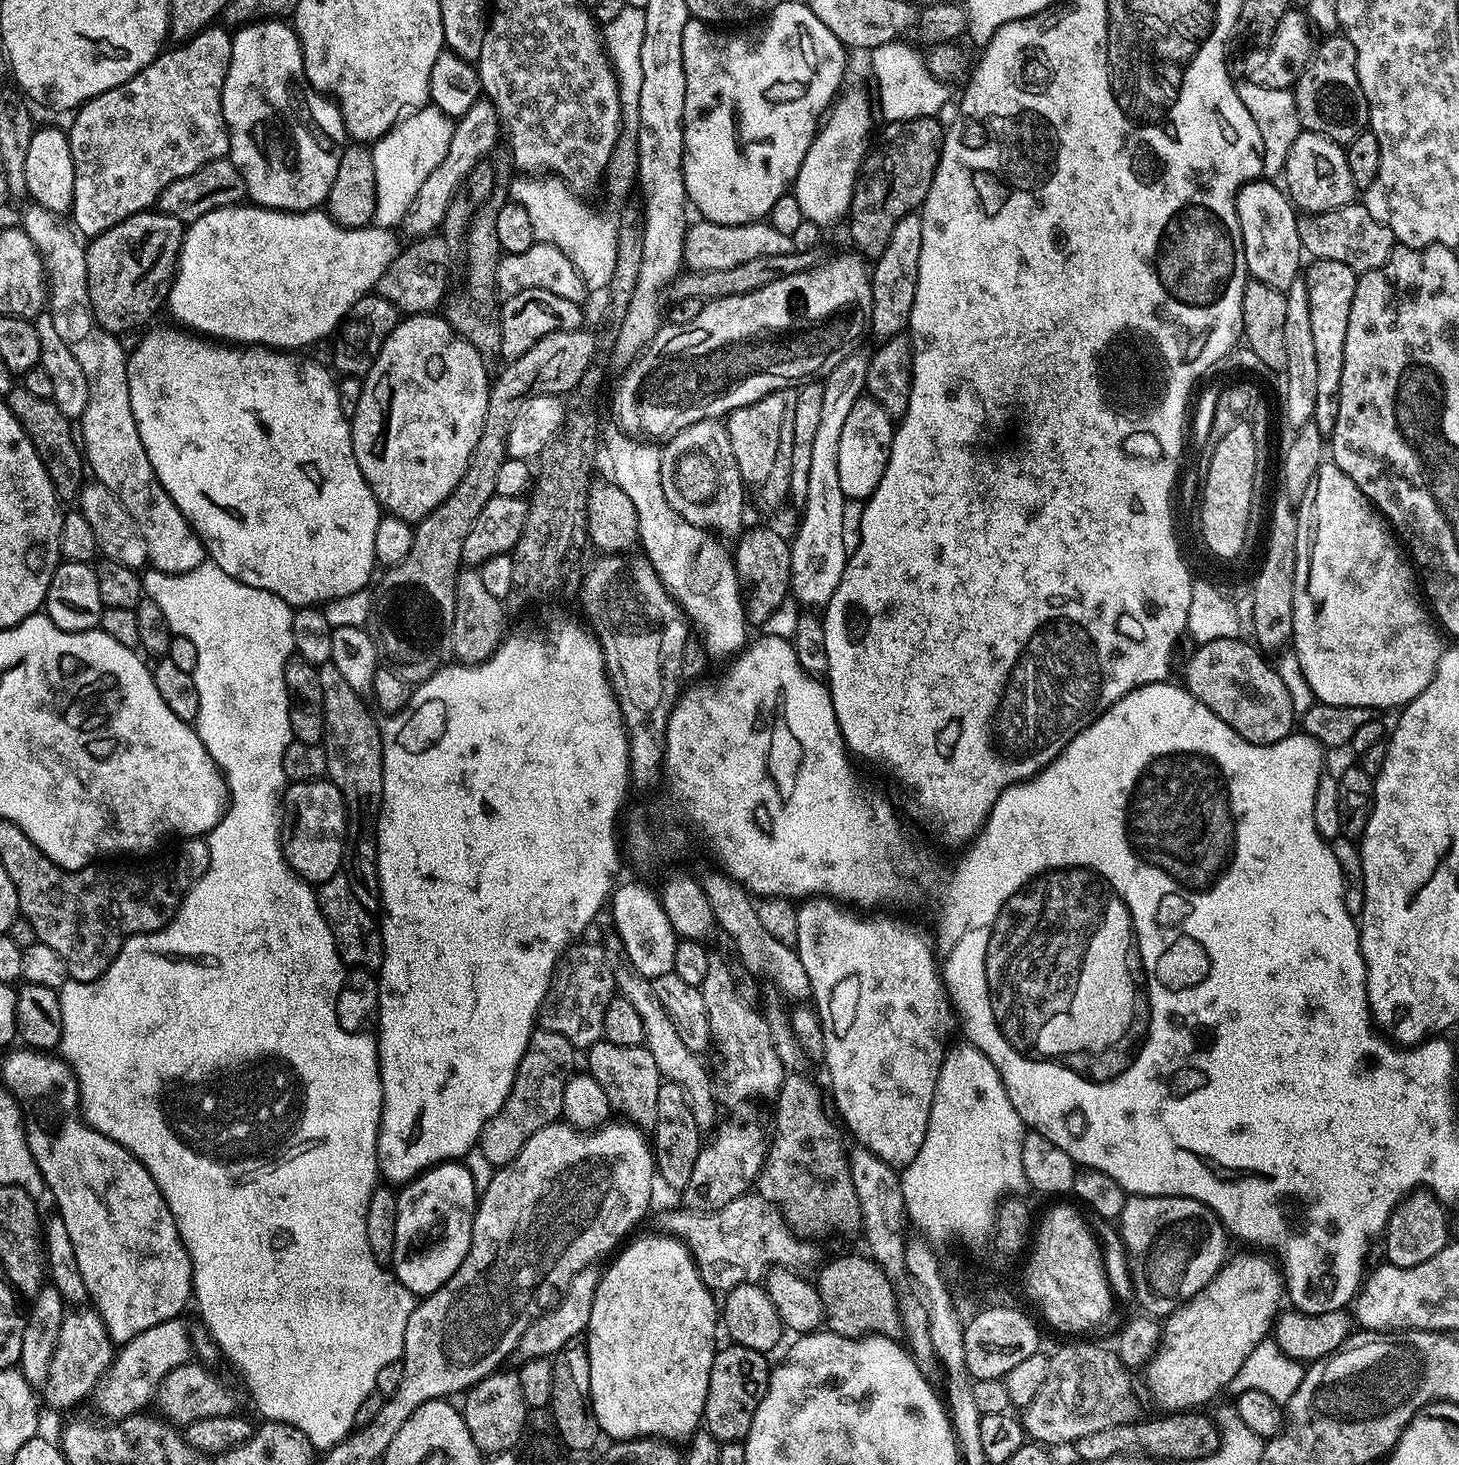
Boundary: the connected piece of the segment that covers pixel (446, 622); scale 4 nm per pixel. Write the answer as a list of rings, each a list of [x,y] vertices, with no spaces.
[[[577,330],[574,332],[551,332],[546,334],[546,338],[542,338],[534,346],[530,346],[530,350],[526,350],[526,354],[522,354],[522,358],[517,360],[509,360],[503,366],[500,377],[491,381],[488,389],[488,401],[486,402],[486,418],[482,422],[482,438],[478,438],[478,446],[474,446],[472,457],[470,458],[470,466],[466,466],[466,474],[462,474],[462,482],[458,482],[458,486],[454,486],[454,490],[446,498],[446,502],[442,502],[430,515],[424,520],[419,521],[414,528],[414,546],[410,546],[410,554],[406,554],[406,558],[402,558],[402,562],[398,562],[393,568],[387,569],[380,580],[380,585],[374,588],[372,597],[372,614],[370,617],[370,633],[373,642],[376,643],[376,650],[379,659],[394,674],[398,674],[398,678],[402,678],[410,686],[419,686],[424,681],[430,679],[438,669],[445,667],[449,663],[452,656],[452,627],[454,626],[454,606],[456,605],[456,577],[462,571],[462,546],[466,542],[466,534],[470,534],[472,524],[478,518],[478,514],[482,514],[482,506],[486,506],[486,502],[490,502],[490,498],[496,493],[496,485],[498,479],[498,470],[501,470],[502,464],[508,456],[508,439],[510,438],[510,426],[514,422],[514,418],[520,413],[520,407],[524,405],[530,398],[538,398],[539,396],[555,396],[557,394],[569,394],[578,386],[581,381],[582,374],[586,371],[586,366],[597,357],[597,347],[595,338],[591,331]]]

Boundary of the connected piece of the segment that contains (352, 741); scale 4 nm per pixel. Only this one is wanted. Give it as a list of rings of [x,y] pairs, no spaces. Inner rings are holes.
[[[327,662],[319,665],[319,670],[318,682],[322,682],[322,698],[324,699],[324,713],[326,714],[322,747],[326,754],[327,779],[331,780],[334,786],[338,786],[338,790],[344,799],[344,811],[348,813],[348,839],[342,868],[350,882],[350,890],[354,894],[354,898],[358,898],[358,902],[362,902],[365,910],[376,914],[381,911],[380,879],[376,865],[374,837],[376,834],[376,818],[380,814],[380,803],[384,797],[384,737],[382,728],[379,723],[376,725],[376,720],[372,717],[373,709],[366,703],[365,697],[354,692],[353,687],[346,682],[345,678],[342,678],[342,673],[337,666]]]

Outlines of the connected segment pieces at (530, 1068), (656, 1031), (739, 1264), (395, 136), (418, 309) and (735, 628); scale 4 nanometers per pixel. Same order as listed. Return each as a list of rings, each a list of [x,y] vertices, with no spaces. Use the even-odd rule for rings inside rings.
[[[545,1028],[533,1031],[502,1110],[498,1110],[498,1114],[494,1114],[494,1118],[490,1118],[480,1131],[478,1146],[492,1164],[510,1163],[529,1138],[538,1134],[538,1130],[561,1119],[562,1094],[566,1091],[569,1076],[574,1072],[572,1055],[572,1043],[562,1038],[562,1034],[554,1034]]]
[[[631,966],[617,967],[615,973],[619,995],[624,996],[626,1002],[631,1002],[634,1005],[634,1010],[638,1010],[638,1015],[642,1018],[643,1047],[647,1048],[648,1053],[654,1058],[661,1077],[665,1081],[682,1086],[682,1090],[686,1090],[690,1110],[694,1110],[694,1122],[698,1122],[701,1130],[708,1130],[712,1127],[712,1129],[715,1129],[718,1124],[718,1119],[716,1120],[716,1100],[718,1104],[718,1096],[714,1091],[713,1073],[711,1076],[708,1073],[707,1066],[700,1061],[703,1059],[697,1053],[691,1052],[686,1046],[686,1042],[682,1042],[670,1014],[666,1014],[662,1002],[658,1002],[658,994],[654,994],[652,980],[643,976],[641,972],[636,971]]]
[[[759,1194],[739,1196],[713,1212],[677,1206],[669,1212],[658,1213],[656,1224],[663,1235],[681,1240],[687,1246],[702,1282],[716,1294],[727,1294],[739,1284],[763,1281],[773,1266],[795,1265],[802,1247],[801,1241],[792,1235],[780,1209]]]
[[[425,106],[413,116],[404,117],[391,132],[371,145],[376,183],[375,227],[395,229],[403,225],[418,190],[422,190],[422,182],[426,182],[426,178],[438,170],[438,162],[446,158],[453,127],[453,117],[435,106]]]
[[[440,234],[421,236],[412,245],[401,247],[388,269],[377,282],[375,295],[386,298],[400,314],[432,314],[441,307],[440,299],[448,288],[448,267],[452,264],[449,241]],[[440,304],[440,305],[439,305]],[[438,307],[438,308],[436,308]]]
[[[619,435],[608,440],[608,448],[612,451],[611,479],[624,491],[626,498],[634,502],[640,527],[638,544],[648,555],[647,563],[655,569],[658,579],[683,608],[689,621],[704,630],[702,643],[709,657],[731,657],[739,653],[749,639],[750,628],[746,623],[744,601],[740,598],[733,553],[729,549],[727,552],[723,542],[715,540],[711,531],[686,522],[672,509],[670,502],[666,502],[660,477],[660,448],[652,442]]]

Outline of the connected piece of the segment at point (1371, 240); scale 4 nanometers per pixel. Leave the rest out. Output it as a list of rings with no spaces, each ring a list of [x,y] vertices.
[[[1353,202],[1328,212],[1304,214],[1298,219],[1298,238],[1301,249],[1316,260],[1342,262],[1357,274],[1380,268],[1392,257],[1392,232],[1366,210],[1363,203]]]

